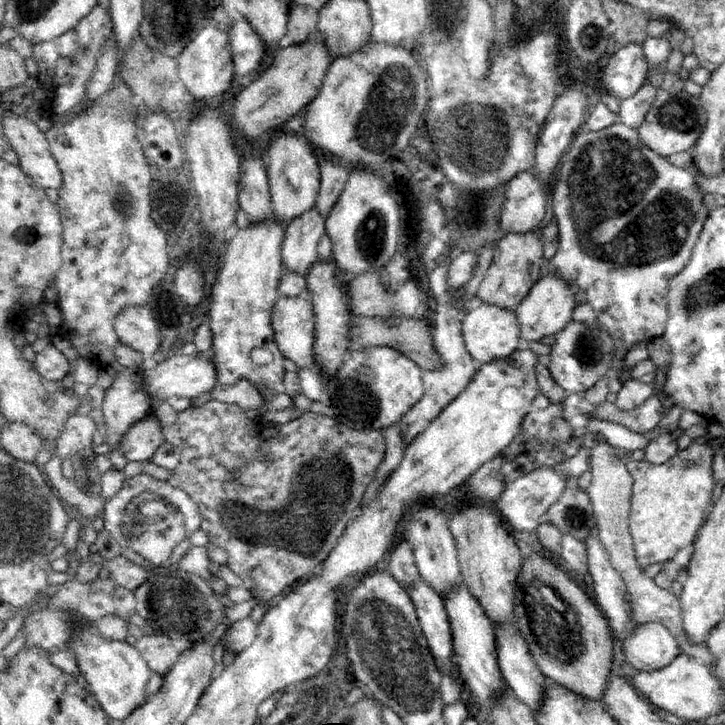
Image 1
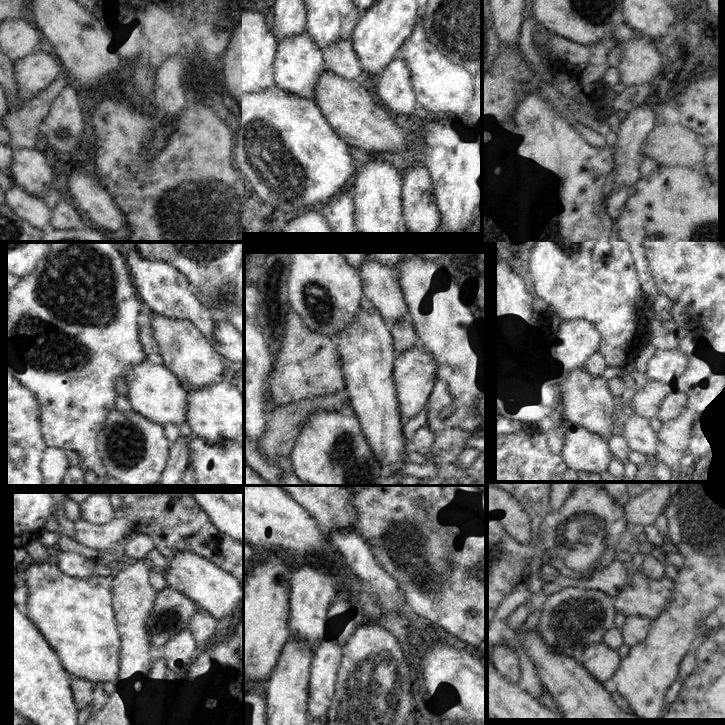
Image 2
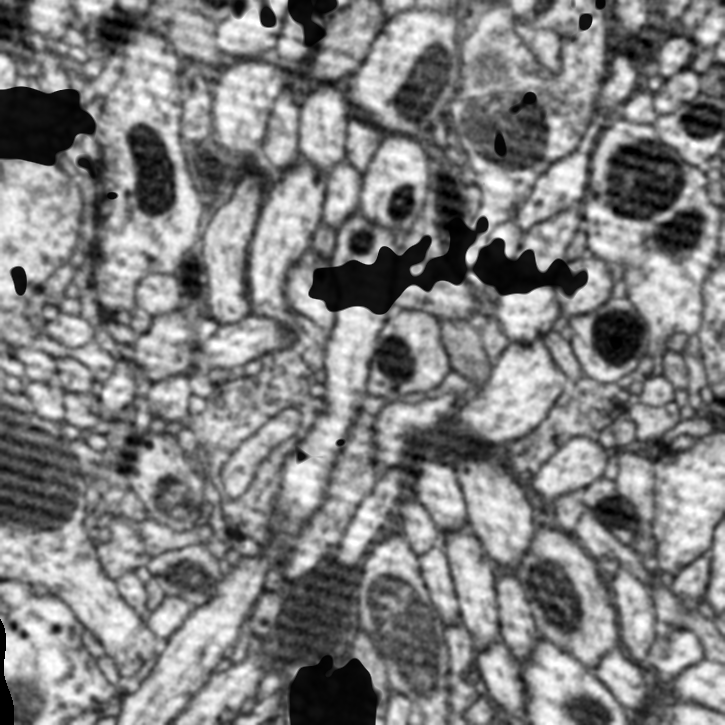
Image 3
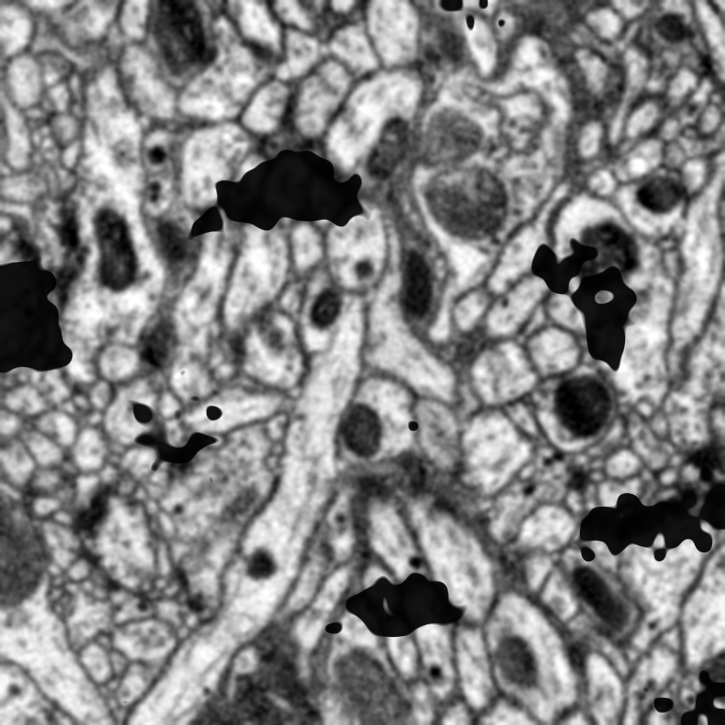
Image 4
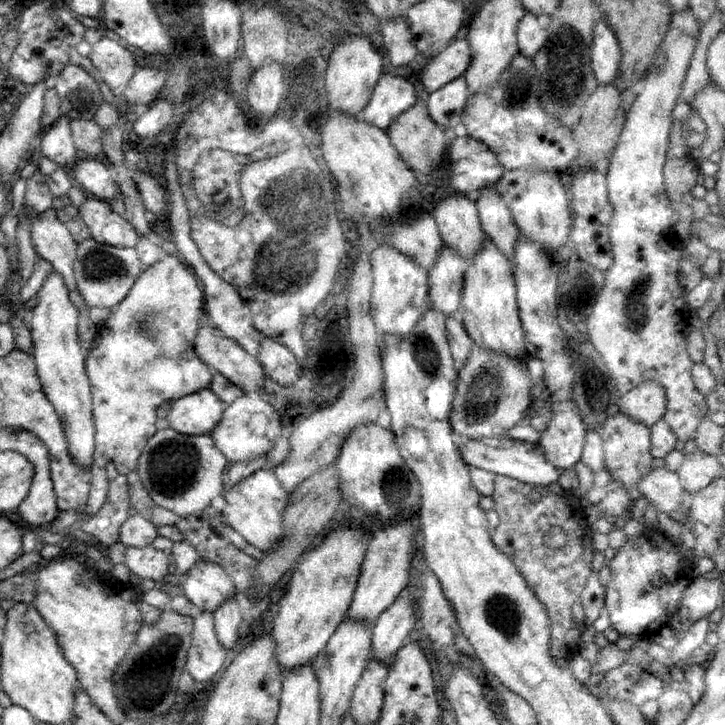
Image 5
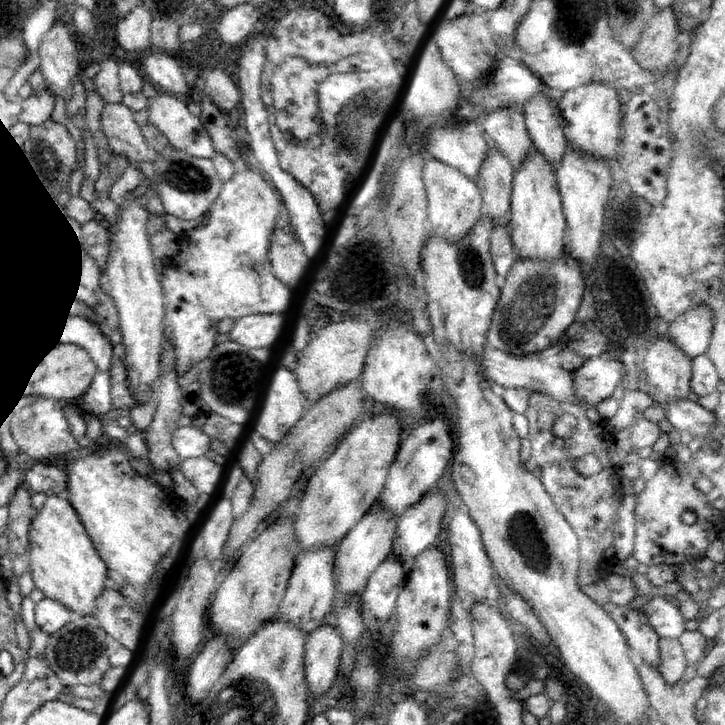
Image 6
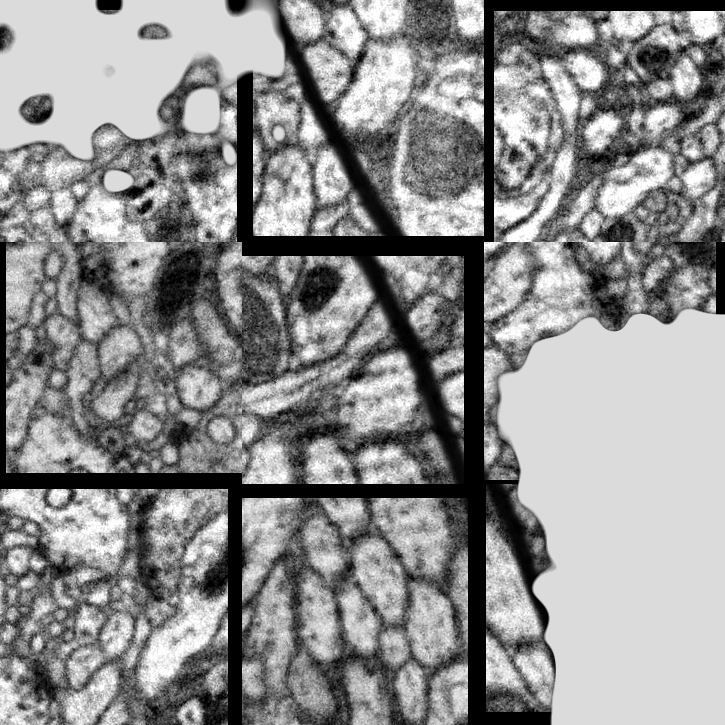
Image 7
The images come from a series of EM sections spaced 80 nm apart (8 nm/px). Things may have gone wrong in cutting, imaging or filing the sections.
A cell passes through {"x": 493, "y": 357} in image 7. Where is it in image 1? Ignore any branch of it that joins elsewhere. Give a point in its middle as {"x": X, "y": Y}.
{"x": 492, "y": 333}

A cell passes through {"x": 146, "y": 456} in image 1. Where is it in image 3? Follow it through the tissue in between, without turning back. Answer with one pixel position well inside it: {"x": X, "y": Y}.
{"x": 170, "y": 398}

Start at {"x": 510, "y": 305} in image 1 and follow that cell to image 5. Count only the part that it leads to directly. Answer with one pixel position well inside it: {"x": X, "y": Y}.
{"x": 222, "y": 356}

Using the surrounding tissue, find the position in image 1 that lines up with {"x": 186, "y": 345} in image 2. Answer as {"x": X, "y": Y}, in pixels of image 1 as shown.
{"x": 515, "y": 259}

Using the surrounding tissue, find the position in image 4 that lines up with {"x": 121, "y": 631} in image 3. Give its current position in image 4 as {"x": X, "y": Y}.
{"x": 85, "y": 704}

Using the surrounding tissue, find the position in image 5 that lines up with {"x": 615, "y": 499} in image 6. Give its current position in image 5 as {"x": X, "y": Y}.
{"x": 584, "y": 568}

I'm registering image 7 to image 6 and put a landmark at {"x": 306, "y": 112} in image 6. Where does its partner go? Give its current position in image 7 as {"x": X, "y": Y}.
{"x": 508, "y": 157}

